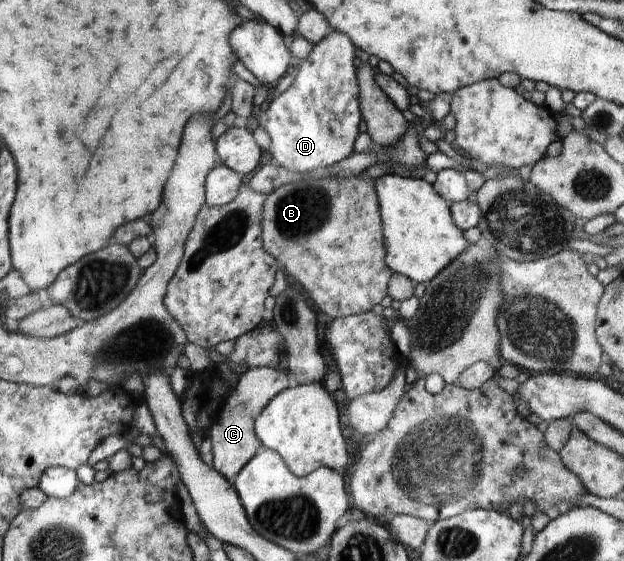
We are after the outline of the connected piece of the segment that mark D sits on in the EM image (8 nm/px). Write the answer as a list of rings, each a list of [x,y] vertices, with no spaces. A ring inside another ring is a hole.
[[[330,31],[303,59],[292,85],[272,98],[263,129],[270,136],[268,151],[274,163],[306,175],[318,167],[328,169],[353,154],[360,133],[358,125],[363,119],[356,49],[356,44],[345,33]]]

